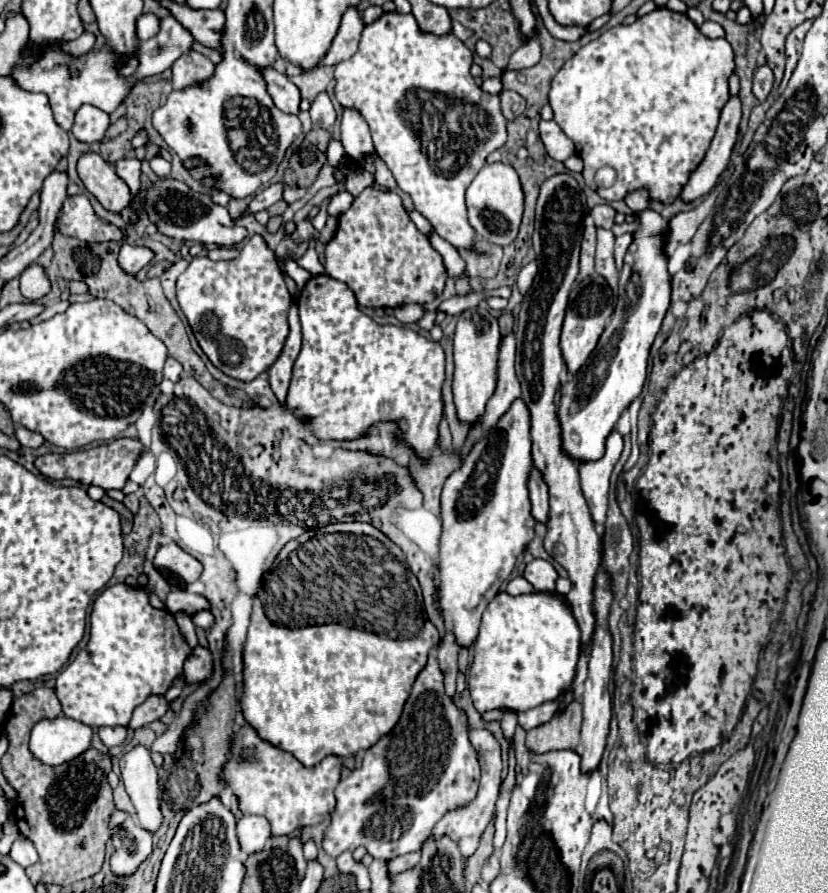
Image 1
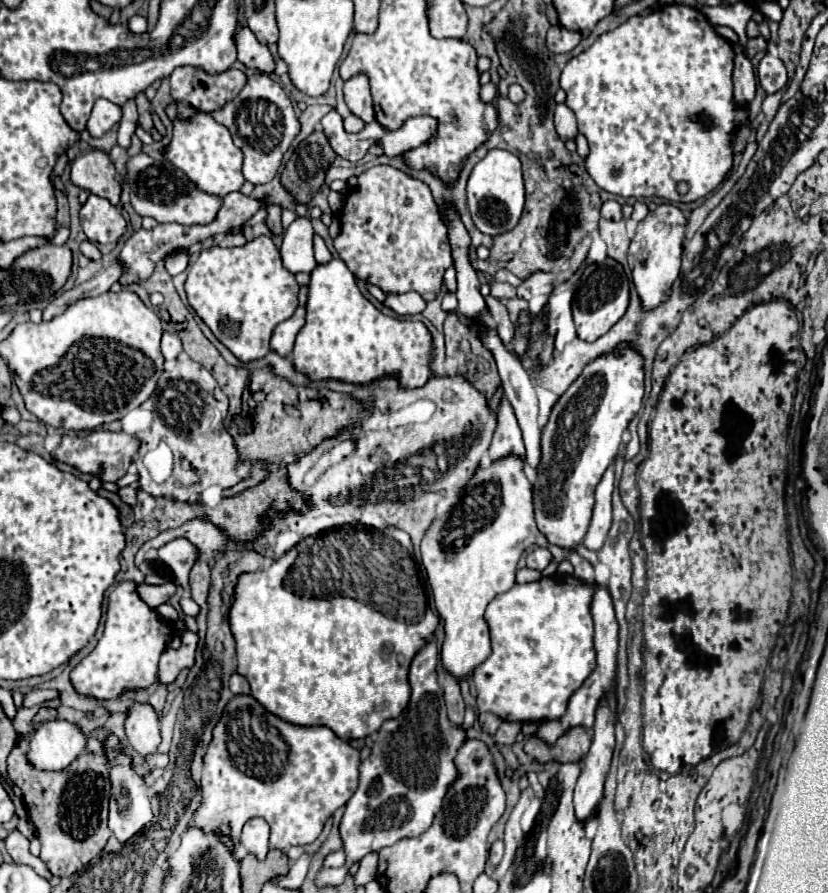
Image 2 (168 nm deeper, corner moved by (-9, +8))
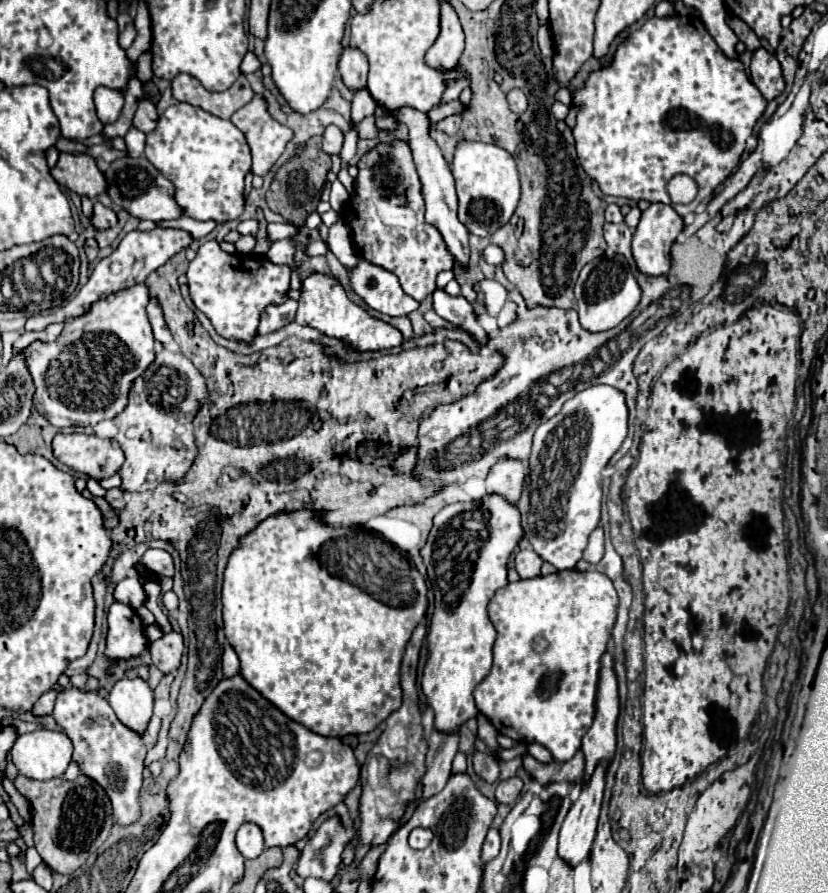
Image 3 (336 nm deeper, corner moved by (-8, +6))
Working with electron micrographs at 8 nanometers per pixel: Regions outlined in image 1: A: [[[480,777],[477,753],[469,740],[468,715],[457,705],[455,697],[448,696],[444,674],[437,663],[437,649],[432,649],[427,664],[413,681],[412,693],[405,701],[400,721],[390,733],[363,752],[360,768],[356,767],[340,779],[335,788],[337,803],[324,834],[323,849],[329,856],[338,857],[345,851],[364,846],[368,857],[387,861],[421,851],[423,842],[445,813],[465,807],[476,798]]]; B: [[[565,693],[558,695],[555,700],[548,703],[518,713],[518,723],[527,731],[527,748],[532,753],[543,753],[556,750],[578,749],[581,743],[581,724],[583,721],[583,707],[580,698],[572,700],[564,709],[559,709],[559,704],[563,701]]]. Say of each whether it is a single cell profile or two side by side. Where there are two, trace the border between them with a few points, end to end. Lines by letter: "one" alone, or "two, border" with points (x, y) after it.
A: one
B: two, border (559, 709), (547, 721), (535, 725), (527, 731)

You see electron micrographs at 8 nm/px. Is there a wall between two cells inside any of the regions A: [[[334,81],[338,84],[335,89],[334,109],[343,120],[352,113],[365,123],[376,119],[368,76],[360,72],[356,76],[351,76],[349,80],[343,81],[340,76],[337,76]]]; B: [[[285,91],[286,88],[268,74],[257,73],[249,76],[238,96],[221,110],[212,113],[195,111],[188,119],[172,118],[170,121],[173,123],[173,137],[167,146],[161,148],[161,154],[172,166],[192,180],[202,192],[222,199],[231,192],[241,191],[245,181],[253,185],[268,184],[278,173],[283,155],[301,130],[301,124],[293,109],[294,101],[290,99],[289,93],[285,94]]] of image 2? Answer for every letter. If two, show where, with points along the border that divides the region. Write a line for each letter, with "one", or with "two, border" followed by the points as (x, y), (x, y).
A: two, border (344, 81), (341, 84), (343, 98), (352, 112)
B: two, border (211, 113), (228, 130), (232, 141), (241, 150), (243, 154), (241, 173), (246, 180)

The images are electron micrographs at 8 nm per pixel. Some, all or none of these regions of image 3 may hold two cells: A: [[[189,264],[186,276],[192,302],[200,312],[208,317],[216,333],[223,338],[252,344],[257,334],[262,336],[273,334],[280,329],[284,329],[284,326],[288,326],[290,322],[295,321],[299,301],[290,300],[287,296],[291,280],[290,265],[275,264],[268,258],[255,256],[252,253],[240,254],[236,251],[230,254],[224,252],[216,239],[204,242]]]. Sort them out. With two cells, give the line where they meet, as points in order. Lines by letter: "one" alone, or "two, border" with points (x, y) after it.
A: two, border (288, 299), (277, 305), (270, 305), (262, 313), (259, 318), (258, 333)

